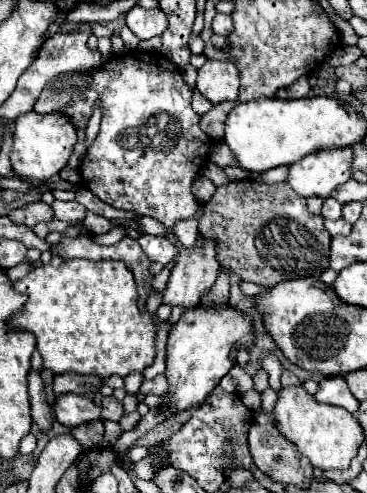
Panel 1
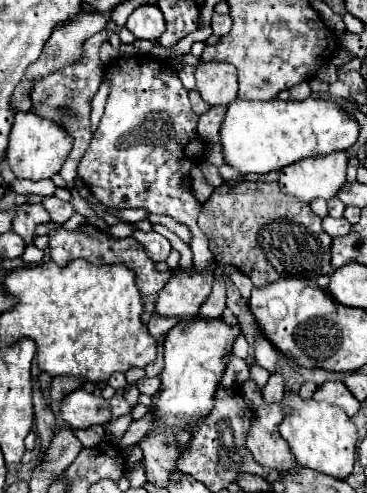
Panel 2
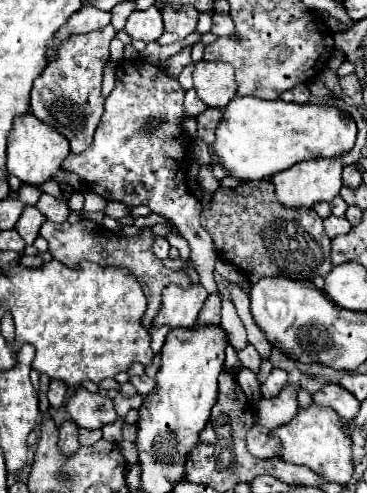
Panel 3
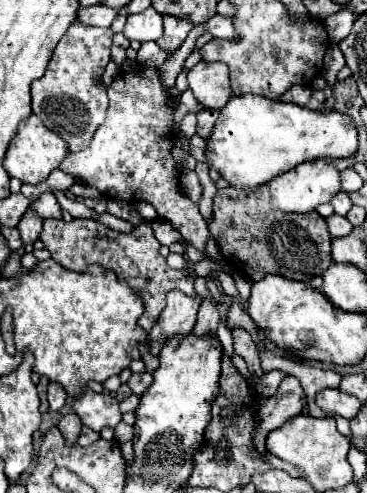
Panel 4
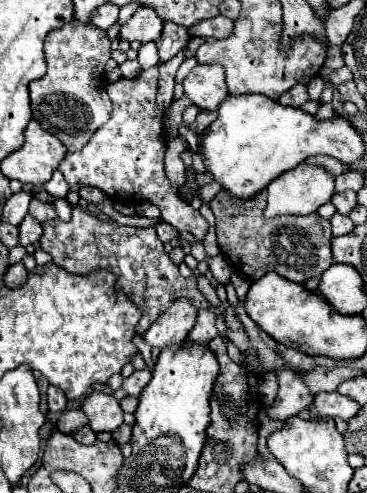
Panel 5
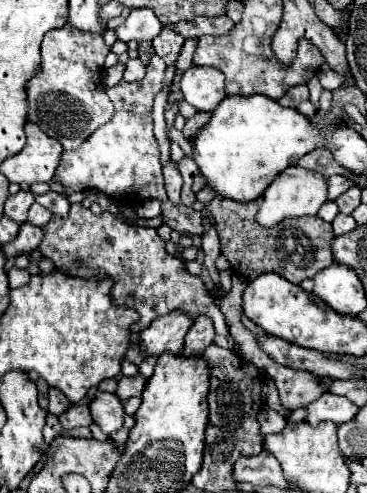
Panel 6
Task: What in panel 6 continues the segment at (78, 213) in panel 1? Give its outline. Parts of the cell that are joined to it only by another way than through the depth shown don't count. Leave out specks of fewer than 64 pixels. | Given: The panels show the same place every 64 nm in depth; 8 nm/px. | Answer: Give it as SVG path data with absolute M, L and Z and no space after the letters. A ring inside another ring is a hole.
M32 204L30 212L28 212L28 222L30 222L32 226L44 226L50 218L52 218L52 214L50 214L44 206L40 206L40 204Z

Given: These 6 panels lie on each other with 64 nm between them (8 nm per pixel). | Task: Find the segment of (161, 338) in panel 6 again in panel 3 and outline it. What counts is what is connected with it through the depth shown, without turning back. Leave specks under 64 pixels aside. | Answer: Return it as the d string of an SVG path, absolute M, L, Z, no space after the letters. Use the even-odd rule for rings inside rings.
M168 286L162 292L162 308L154 318L154 328L168 326L174 328L192 328L196 324L196 316L208 298L208 292L202 286L194 286L188 290L180 290L178 286Z

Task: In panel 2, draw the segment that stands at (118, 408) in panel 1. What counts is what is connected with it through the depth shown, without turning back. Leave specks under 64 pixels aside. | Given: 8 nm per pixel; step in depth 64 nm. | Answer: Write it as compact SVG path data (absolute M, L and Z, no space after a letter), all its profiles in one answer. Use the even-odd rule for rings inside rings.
M114 394L114 398L110 398L110 408L112 408L112 418L130 414L130 404L124 400L122 394Z

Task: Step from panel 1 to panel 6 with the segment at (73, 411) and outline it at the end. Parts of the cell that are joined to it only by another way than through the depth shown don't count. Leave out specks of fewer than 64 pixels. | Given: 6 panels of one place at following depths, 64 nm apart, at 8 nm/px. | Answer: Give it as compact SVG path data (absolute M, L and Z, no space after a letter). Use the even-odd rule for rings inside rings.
M98 392L90 402L90 412L104 434L112 434L124 424L124 406L116 394Z

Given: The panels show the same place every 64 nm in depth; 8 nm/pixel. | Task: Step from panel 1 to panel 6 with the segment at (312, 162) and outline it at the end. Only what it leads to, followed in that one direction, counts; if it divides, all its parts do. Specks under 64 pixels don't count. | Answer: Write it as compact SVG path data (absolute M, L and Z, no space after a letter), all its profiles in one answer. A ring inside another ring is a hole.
M290 166L284 172L280 172L280 176L276 176L276 180L264 192L264 200L256 214L256 222L264 228L272 228L280 224L286 216L298 218L304 214L316 214L324 202L326 202L326 178L320 176L318 172L300 166Z

